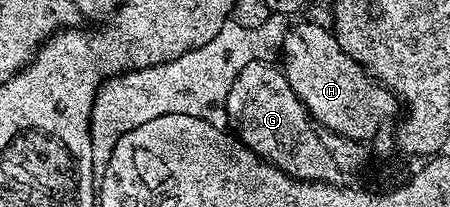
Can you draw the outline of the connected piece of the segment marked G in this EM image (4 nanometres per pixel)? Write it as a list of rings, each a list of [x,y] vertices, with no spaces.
[[[252,60],[231,86],[225,114],[230,121],[233,119],[241,143],[261,159],[274,164],[285,175],[294,180],[318,182],[337,182],[342,179],[343,173],[335,166],[335,158],[331,158],[322,133],[315,127],[305,111],[305,105],[276,63]]]

